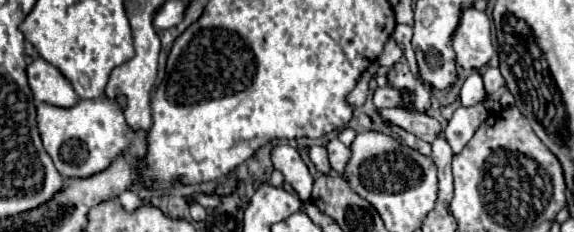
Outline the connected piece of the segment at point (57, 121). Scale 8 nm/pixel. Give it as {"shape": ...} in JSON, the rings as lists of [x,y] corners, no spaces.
{"shape":[[[101,97],[95,101],[81,99],[75,107],[63,109],[49,103],[37,105],[37,123],[45,151],[51,155],[61,177],[89,177],[103,171],[111,161],[125,153],[129,159],[145,153],[145,131],[131,131],[123,117],[125,97],[115,101]]]}

